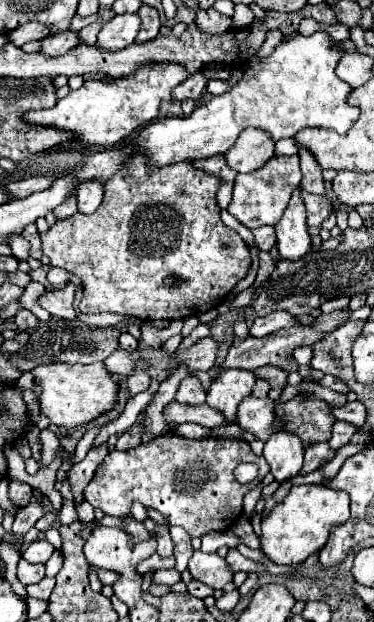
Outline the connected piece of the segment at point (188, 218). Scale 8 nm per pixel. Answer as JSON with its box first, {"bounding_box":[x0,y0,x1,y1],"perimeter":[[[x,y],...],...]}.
{"bounding_box":[41,158,251,322],"perimeter":[[[135,158],[129,168],[121,168],[115,176],[109,178],[109,182],[105,184],[103,202],[101,202],[101,206],[97,208],[95,214],[85,216],[85,214],[77,212],[71,218],[57,220],[57,224],[53,224],[49,228],[49,232],[41,234],[43,252],[45,252],[45,256],[51,258],[51,266],[65,268],[83,282],[83,292],[85,294],[83,294],[83,300],[79,304],[79,310],[83,314],[115,312],[115,314],[123,314],[123,316],[135,316],[135,318],[147,320],[147,322],[153,322],[153,320],[169,320],[171,322],[171,320],[183,320],[183,318],[189,318],[189,316],[199,316],[199,314],[203,314],[203,312],[207,312],[211,308],[217,308],[225,300],[225,296],[237,286],[237,282],[247,276],[247,270],[251,266],[251,254],[249,254],[247,244],[241,240],[241,236],[235,230],[227,228],[219,218],[219,206],[217,206],[217,200],[215,200],[217,188],[219,188],[219,178],[217,176],[209,176],[209,174],[193,168],[189,162],[179,162],[179,164],[157,168],[157,170],[149,172],[145,168],[143,160]]]}

